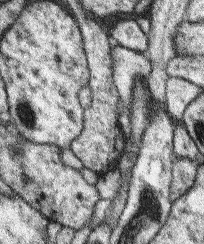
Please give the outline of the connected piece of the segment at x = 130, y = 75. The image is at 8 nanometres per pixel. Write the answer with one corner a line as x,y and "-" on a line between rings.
117,45
111,49
113,81
119,98
124,102
124,111
119,115
119,126
124,136
131,133
129,112
133,99
135,79
150,74
151,62
143,52
133,51

